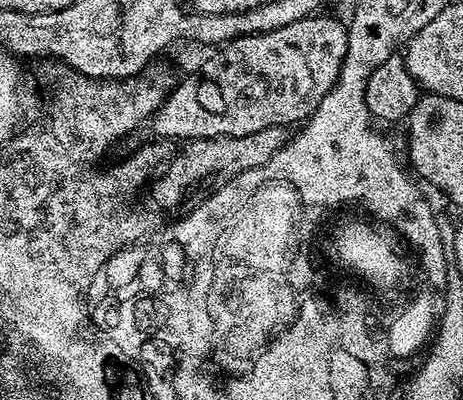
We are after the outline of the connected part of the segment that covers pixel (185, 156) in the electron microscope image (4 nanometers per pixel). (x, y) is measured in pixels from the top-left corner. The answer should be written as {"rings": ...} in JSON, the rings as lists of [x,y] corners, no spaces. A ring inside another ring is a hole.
{"rings":[[[275,125],[254,131],[254,135],[198,137],[195,141],[181,144],[180,153],[173,155],[172,162],[171,157],[167,162],[168,170],[164,174],[161,172],[151,182],[152,199],[160,209],[176,209],[179,205],[188,207],[199,203],[213,191],[220,191],[230,179],[242,175],[242,171],[254,171],[254,167],[270,163],[270,159],[274,159],[274,155],[282,151],[289,136],[289,130],[285,126]]]}

